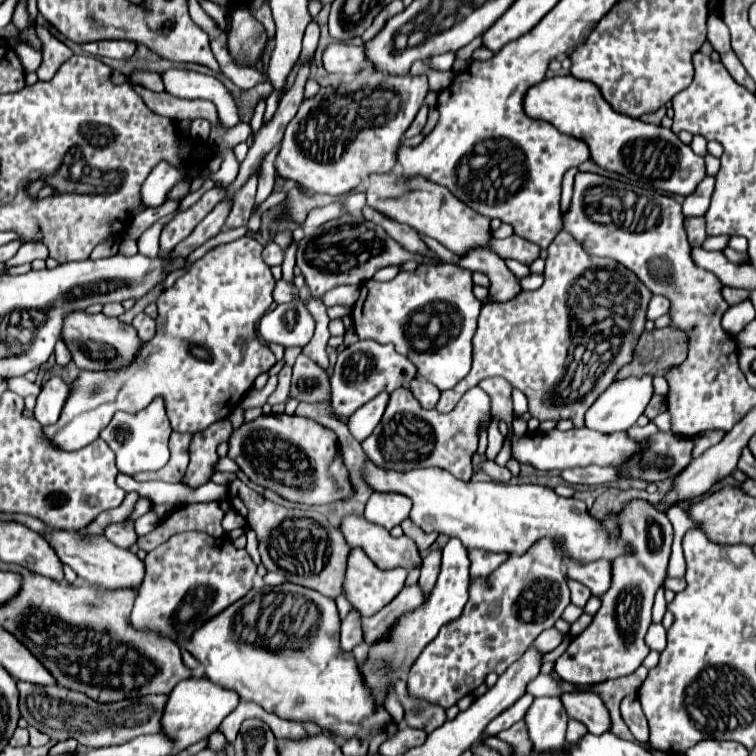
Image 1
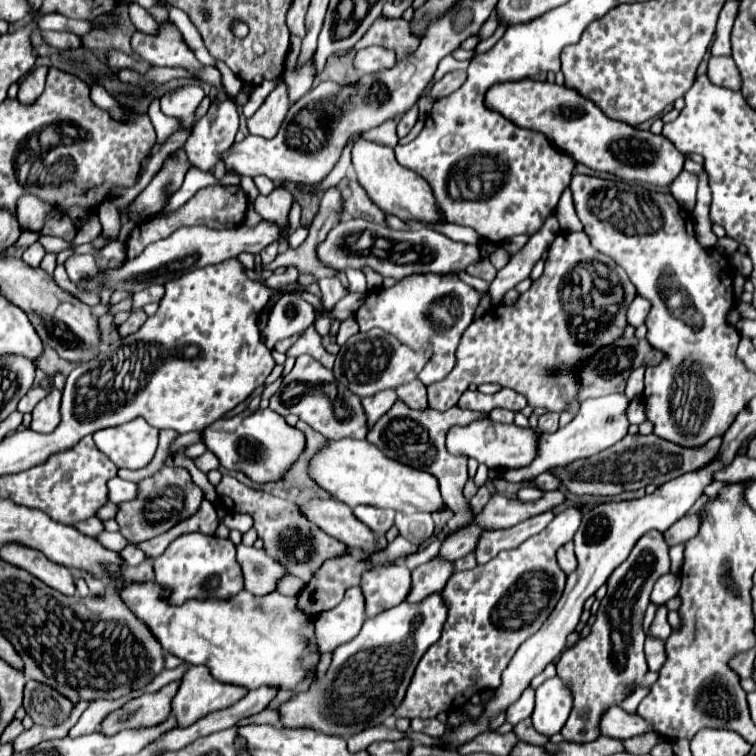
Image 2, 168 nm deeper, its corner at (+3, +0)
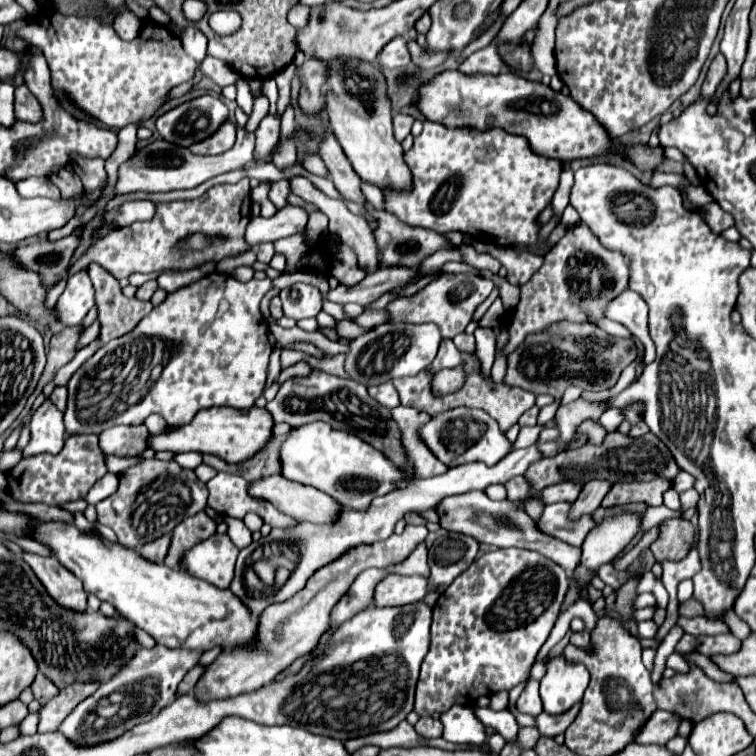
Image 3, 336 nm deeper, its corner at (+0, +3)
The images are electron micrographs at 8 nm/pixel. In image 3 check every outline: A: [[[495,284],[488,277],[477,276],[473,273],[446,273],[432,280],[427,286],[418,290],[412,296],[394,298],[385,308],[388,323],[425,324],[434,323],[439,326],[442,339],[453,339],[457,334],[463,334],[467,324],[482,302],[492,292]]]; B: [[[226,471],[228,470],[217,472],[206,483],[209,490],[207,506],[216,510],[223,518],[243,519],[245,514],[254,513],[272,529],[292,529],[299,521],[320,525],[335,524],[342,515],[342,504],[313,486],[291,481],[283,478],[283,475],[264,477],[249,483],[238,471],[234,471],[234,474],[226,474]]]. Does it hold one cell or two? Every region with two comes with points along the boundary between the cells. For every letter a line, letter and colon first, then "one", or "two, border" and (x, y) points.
A: one
B: two, border (251, 483), (250, 492), (252, 494), (257, 497), (266, 498), (278, 509), (298, 521)

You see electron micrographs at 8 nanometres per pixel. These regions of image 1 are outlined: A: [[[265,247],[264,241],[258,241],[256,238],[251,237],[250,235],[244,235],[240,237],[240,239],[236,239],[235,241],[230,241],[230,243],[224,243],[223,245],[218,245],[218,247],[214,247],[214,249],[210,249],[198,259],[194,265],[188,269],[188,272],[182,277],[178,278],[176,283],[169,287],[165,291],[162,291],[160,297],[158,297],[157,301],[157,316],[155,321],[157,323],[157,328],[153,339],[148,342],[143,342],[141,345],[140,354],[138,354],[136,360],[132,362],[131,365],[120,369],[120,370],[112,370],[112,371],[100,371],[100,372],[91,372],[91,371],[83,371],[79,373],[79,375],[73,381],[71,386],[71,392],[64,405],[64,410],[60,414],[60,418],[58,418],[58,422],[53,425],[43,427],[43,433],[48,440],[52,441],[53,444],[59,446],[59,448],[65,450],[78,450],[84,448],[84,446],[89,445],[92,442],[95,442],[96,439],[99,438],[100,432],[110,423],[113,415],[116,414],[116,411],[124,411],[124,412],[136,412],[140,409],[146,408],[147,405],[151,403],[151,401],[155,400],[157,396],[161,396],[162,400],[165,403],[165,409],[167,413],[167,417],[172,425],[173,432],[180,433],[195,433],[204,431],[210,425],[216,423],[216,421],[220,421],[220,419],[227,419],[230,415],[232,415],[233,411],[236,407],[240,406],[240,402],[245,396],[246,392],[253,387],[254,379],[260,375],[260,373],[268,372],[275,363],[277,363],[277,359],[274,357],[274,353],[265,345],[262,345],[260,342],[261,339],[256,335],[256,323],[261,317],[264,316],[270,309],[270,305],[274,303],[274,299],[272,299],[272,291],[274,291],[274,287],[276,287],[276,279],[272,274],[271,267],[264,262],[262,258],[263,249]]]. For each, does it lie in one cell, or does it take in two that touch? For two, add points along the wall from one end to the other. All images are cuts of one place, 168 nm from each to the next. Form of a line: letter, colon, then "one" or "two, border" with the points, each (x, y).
A: one

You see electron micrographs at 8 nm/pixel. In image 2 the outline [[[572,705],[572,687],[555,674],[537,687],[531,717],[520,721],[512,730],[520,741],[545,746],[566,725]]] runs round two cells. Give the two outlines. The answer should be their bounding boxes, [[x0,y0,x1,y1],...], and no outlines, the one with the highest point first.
[[530,674,572,738],[512,717,550,746]]

